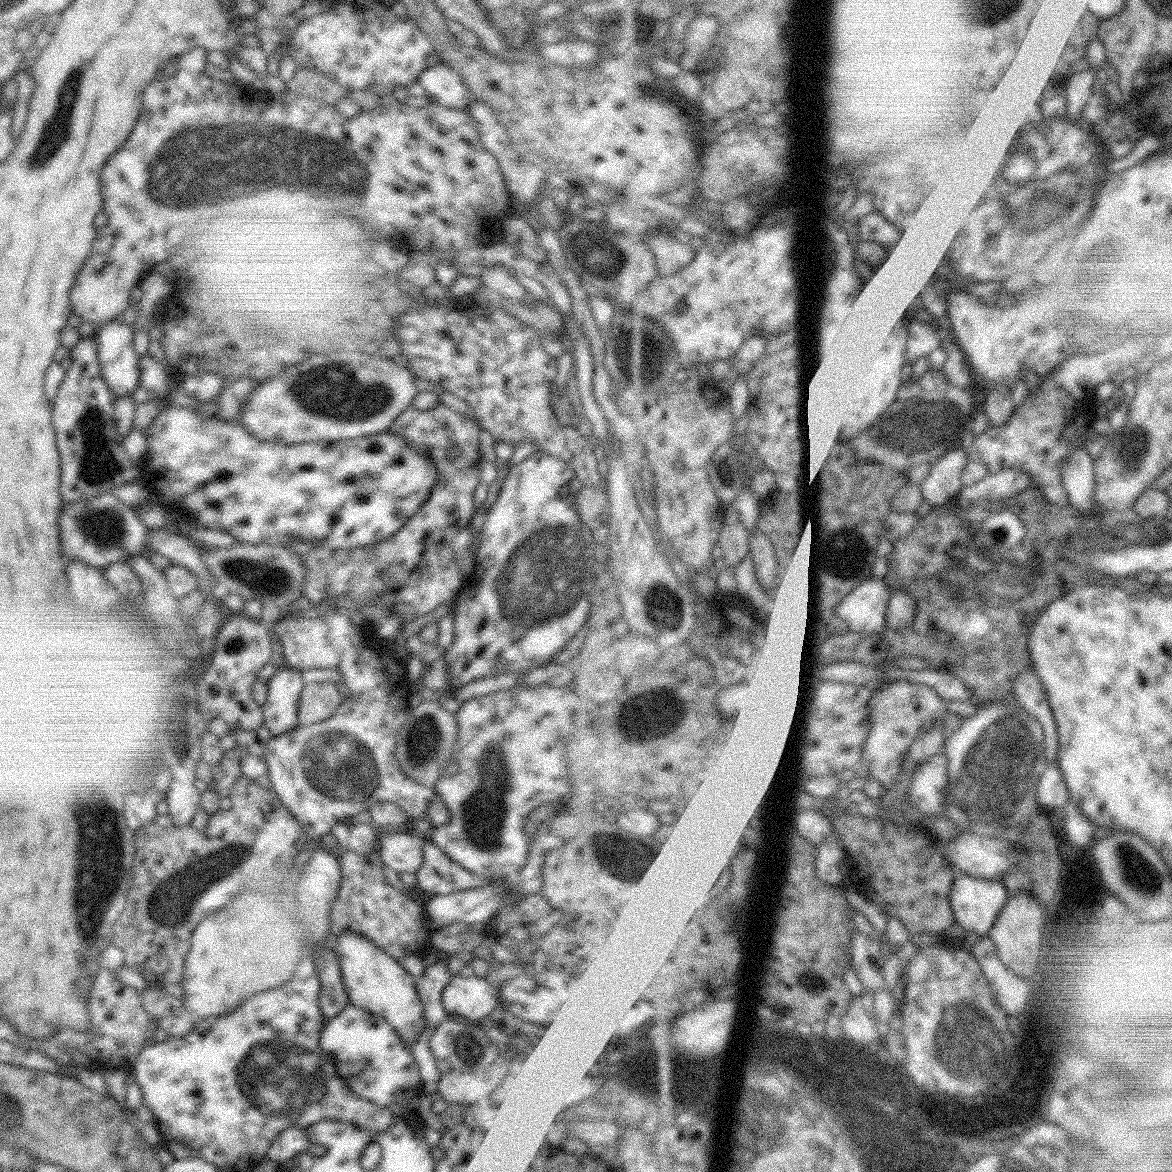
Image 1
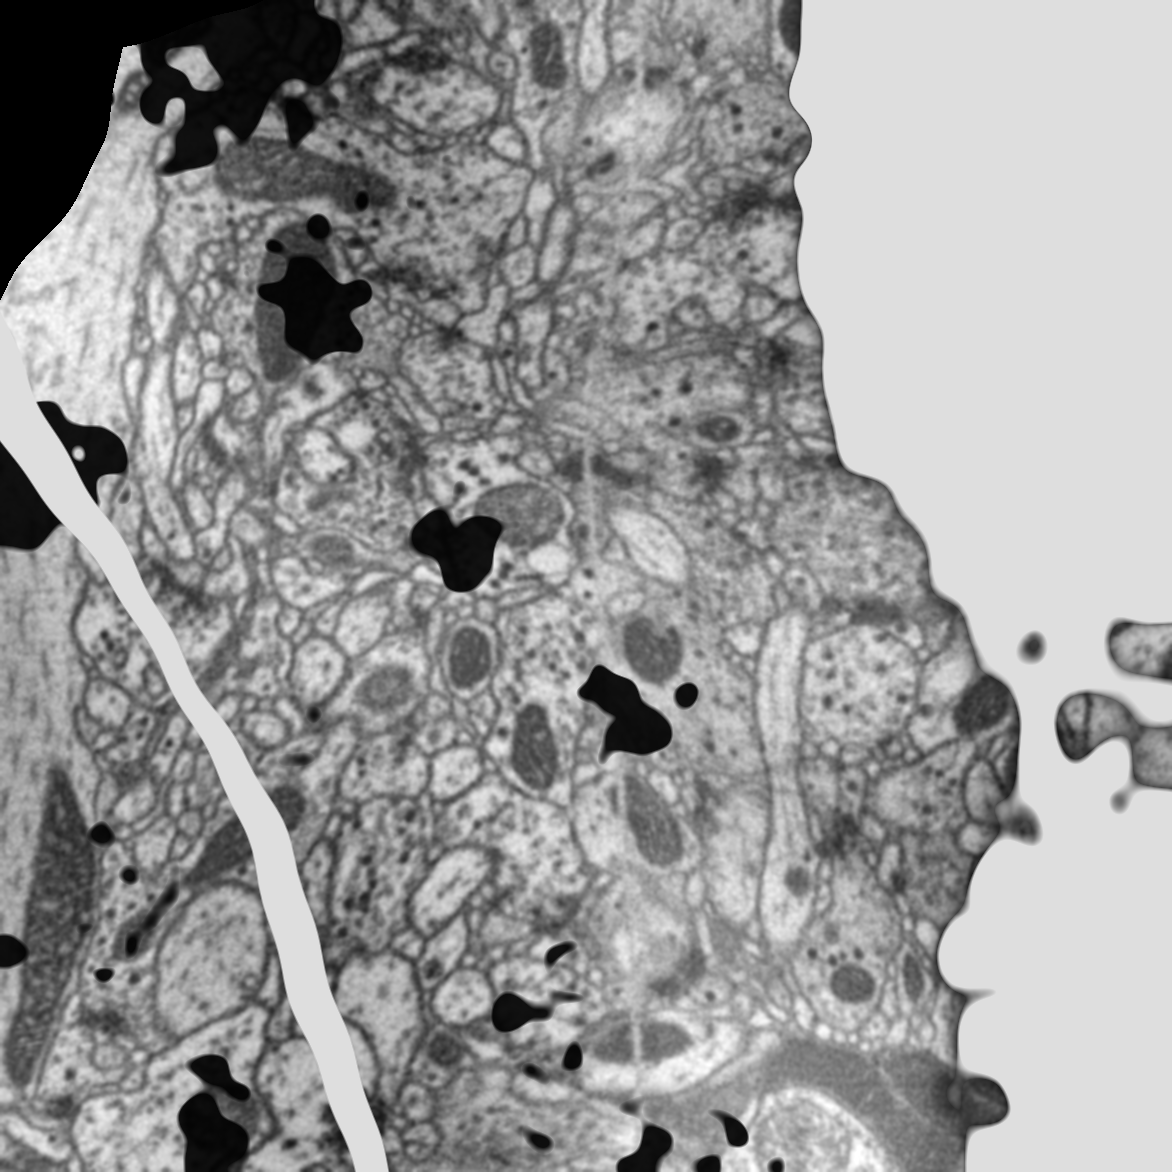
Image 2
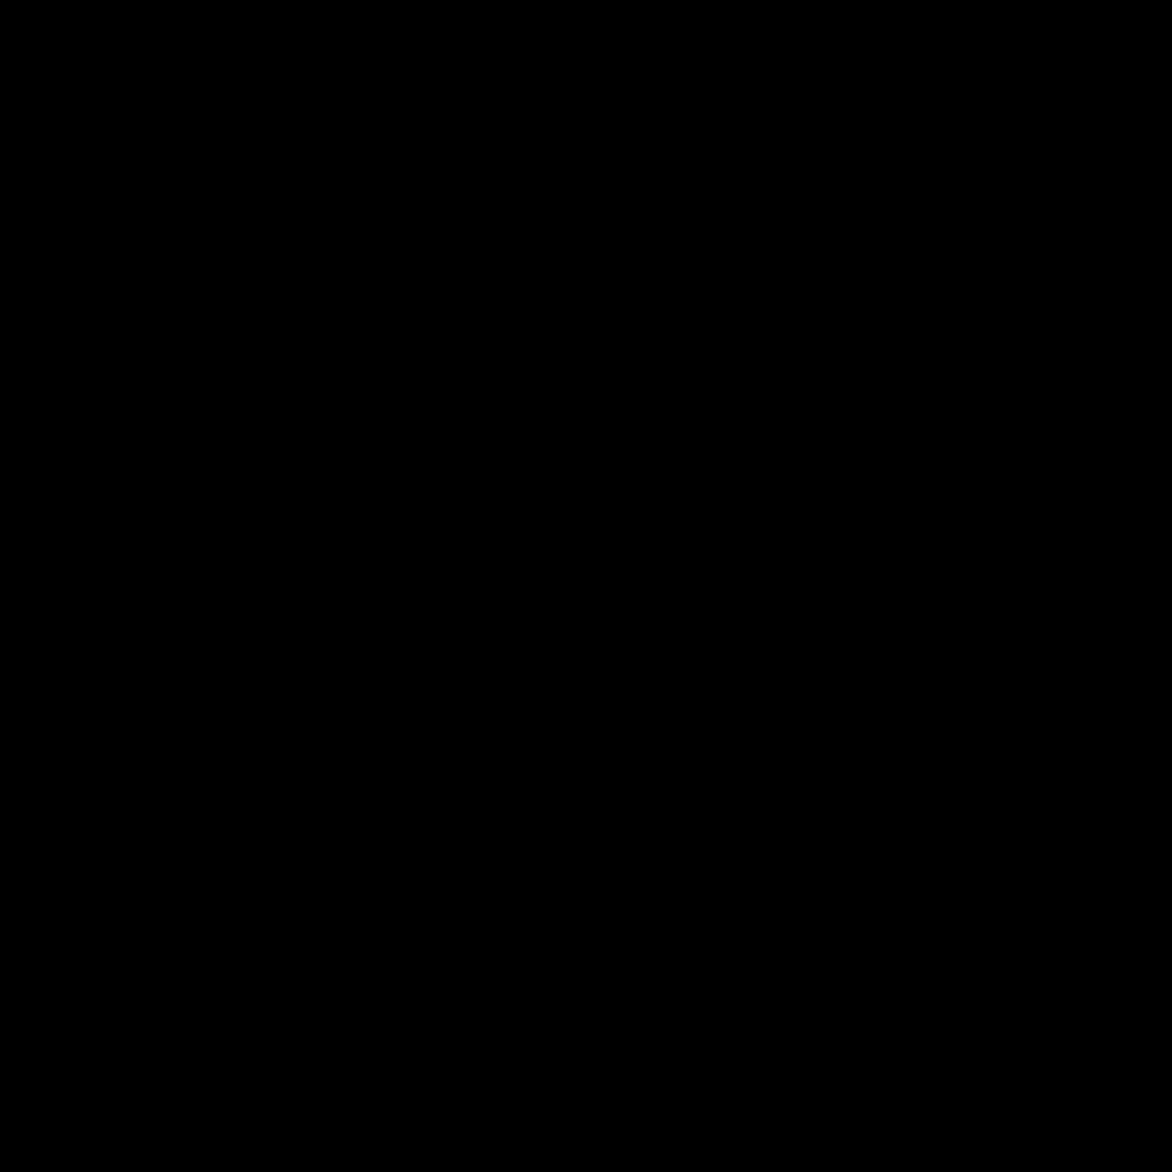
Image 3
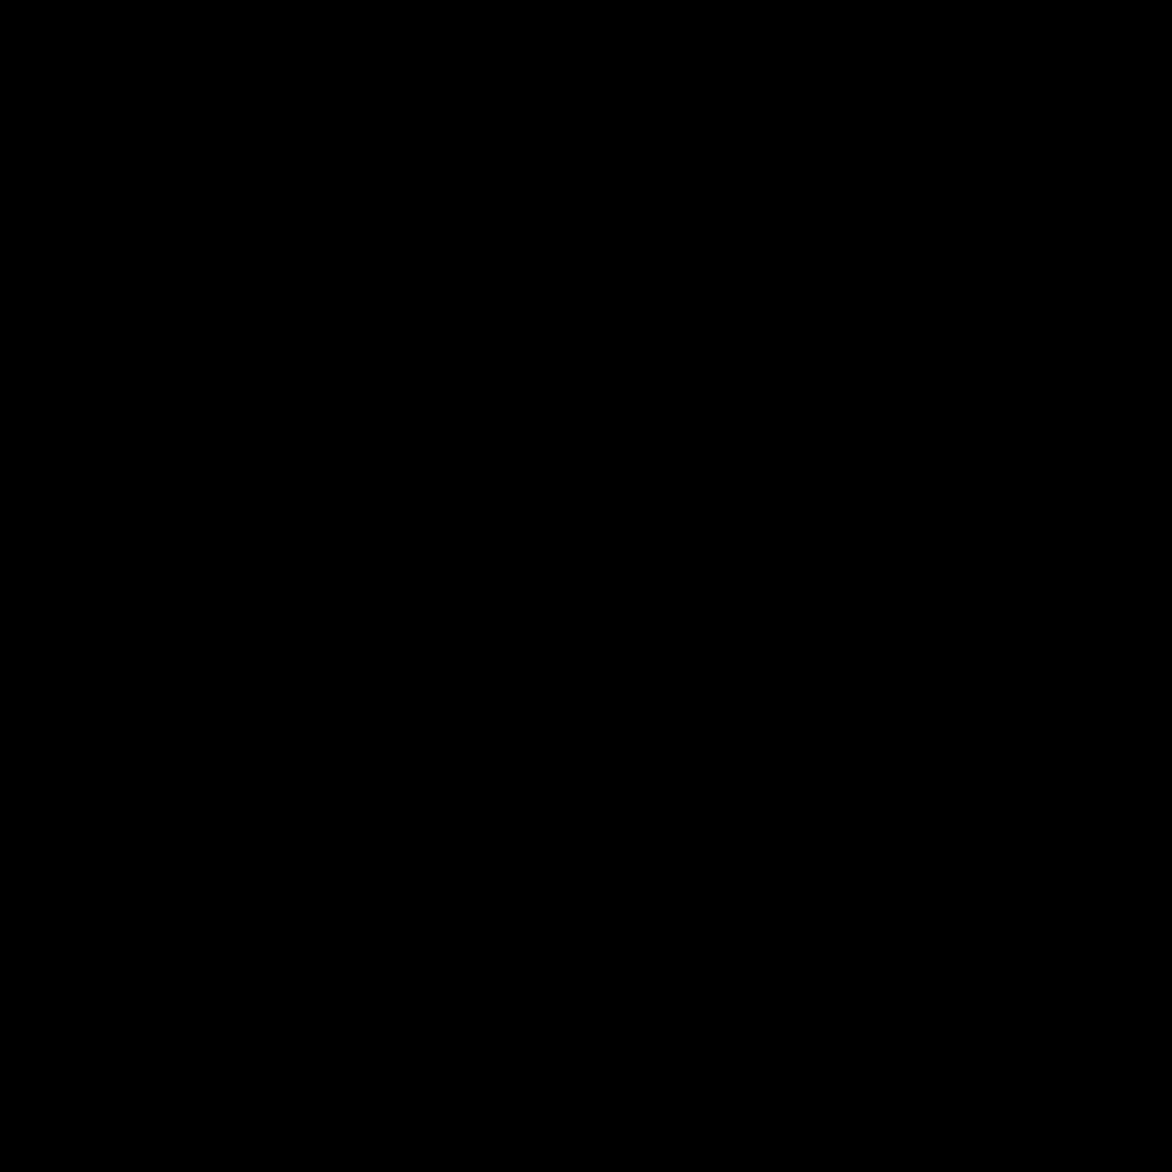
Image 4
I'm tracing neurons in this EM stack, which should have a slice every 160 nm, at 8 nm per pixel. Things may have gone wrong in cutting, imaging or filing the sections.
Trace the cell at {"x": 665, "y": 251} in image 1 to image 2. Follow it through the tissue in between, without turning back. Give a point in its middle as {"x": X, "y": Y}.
{"x": 683, "y": 233}

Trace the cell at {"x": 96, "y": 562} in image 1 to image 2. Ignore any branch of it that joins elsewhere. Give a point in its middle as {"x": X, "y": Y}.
{"x": 208, "y": 400}

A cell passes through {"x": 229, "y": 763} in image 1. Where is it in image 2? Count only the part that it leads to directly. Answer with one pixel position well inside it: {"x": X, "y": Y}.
{"x": 206, "y": 785}

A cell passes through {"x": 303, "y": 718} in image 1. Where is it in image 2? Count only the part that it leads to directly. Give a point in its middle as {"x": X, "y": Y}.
{"x": 360, "y": 626}

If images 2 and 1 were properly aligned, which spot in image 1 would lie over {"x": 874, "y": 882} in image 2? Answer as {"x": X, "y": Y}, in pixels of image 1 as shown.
{"x": 834, "y": 894}

